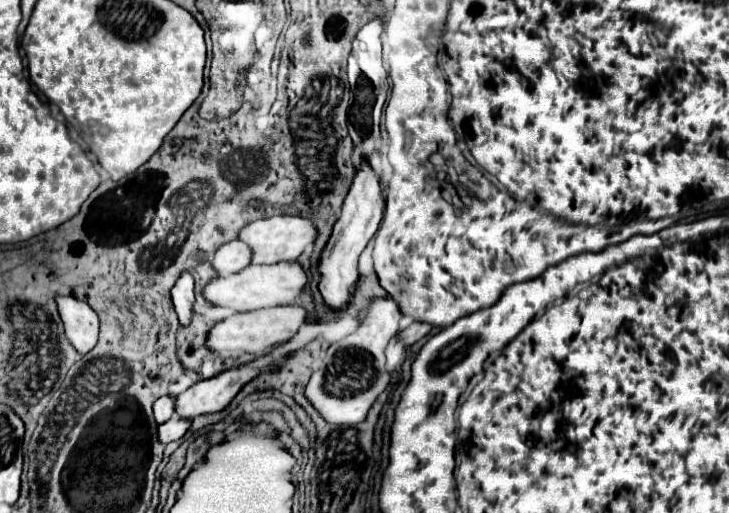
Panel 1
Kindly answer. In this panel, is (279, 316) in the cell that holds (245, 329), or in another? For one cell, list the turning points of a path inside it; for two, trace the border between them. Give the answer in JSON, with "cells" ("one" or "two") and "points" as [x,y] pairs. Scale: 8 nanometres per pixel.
{"cells":"one","points":[[262,326]]}

